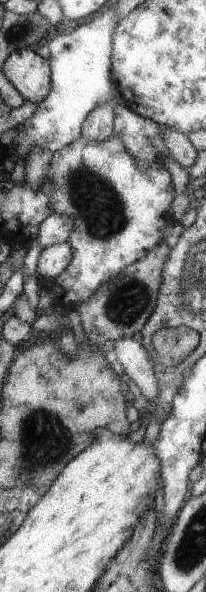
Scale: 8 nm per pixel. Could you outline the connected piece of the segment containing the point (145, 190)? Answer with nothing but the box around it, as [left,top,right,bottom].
[48,132,176,312]

